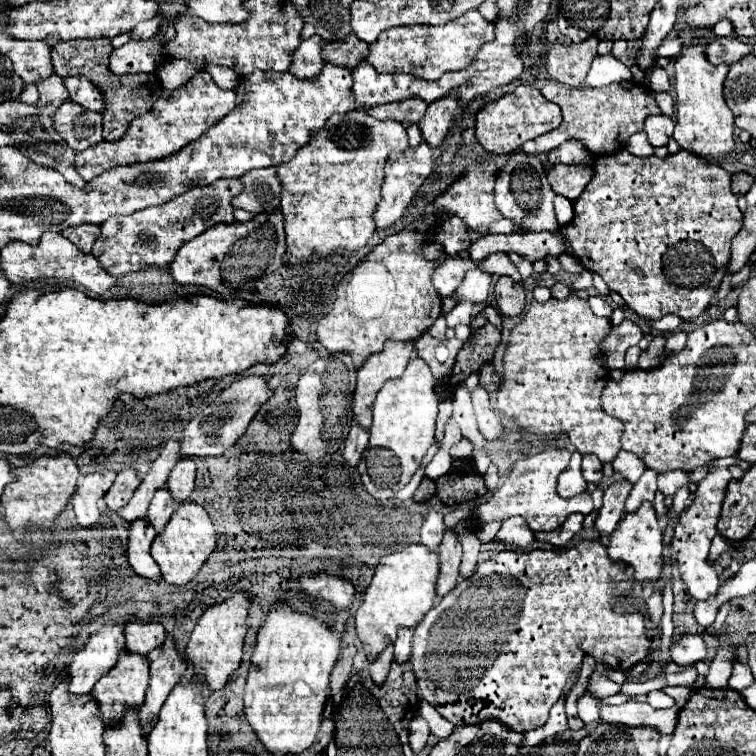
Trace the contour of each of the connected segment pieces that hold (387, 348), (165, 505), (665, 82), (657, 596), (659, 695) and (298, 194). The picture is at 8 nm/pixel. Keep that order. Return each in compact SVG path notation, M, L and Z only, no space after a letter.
M388 341L384 345L384 351L372 355L358 371L352 411L354 411L354 421L366 431L370 431L372 425L372 403L378 391L386 381L400 379L400 375L404 375L404 369L412 353L414 353L412 341Z
M168 489L156 491L150 509L148 509L148 523L156 529L156 533L164 531L168 519L172 517L172 511L176 511L176 503L172 501L172 495Z
M656 67L652 73L648 73L648 85L654 93L670 91L670 79L668 73L662 67Z
M655 591L649 599L646 600L648 608L648 619L652 621L652 625L656 627L656 631L660 631L661 618L663 615L662 594L660 591Z
M652 691L652 693L648 693L648 705L656 707L656 709L664 709L664 707L672 707L674 705L674 699L668 697L662 691Z
M358 109L344 115L332 115L326 129L316 133L308 145L300 147L292 161L278 167L278 177L284 189L280 209L286 219L286 243L290 251L298 257L308 257L310 253L332 255L362 249L374 233L372 215L380 203L380 187L388 155L400 153L404 147L408 147L408 135L398 121L378 121Z

